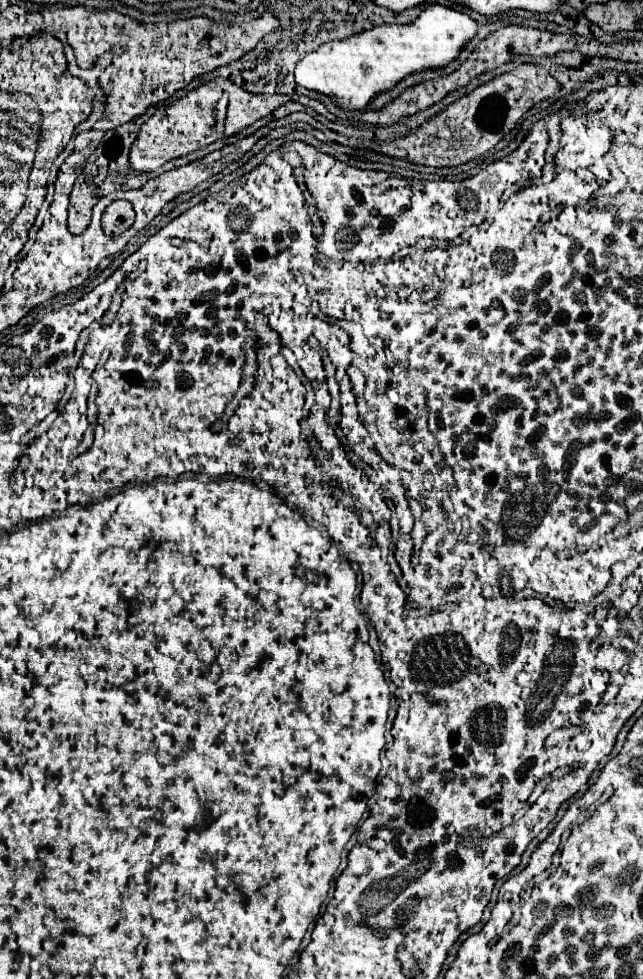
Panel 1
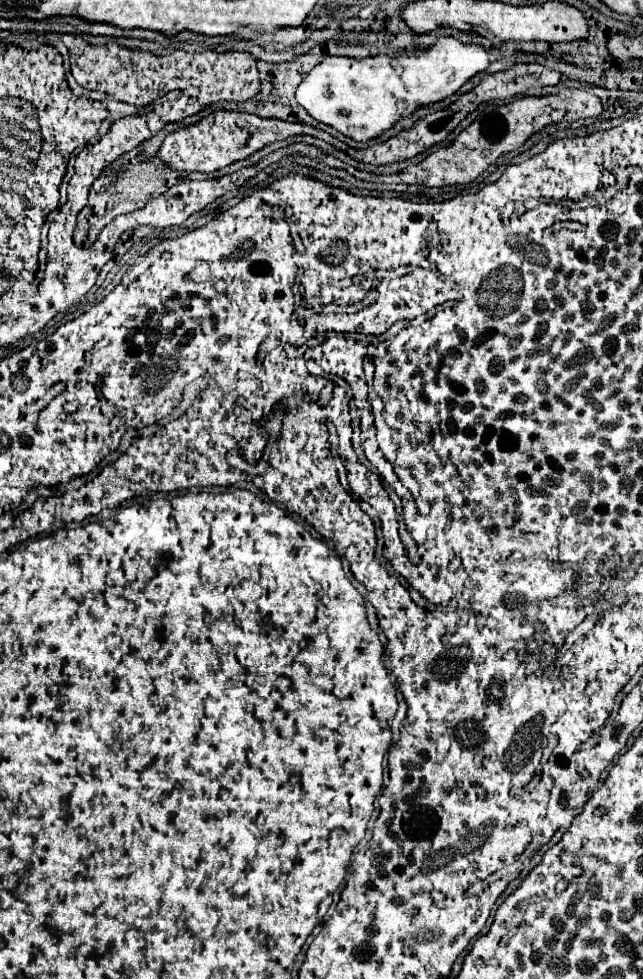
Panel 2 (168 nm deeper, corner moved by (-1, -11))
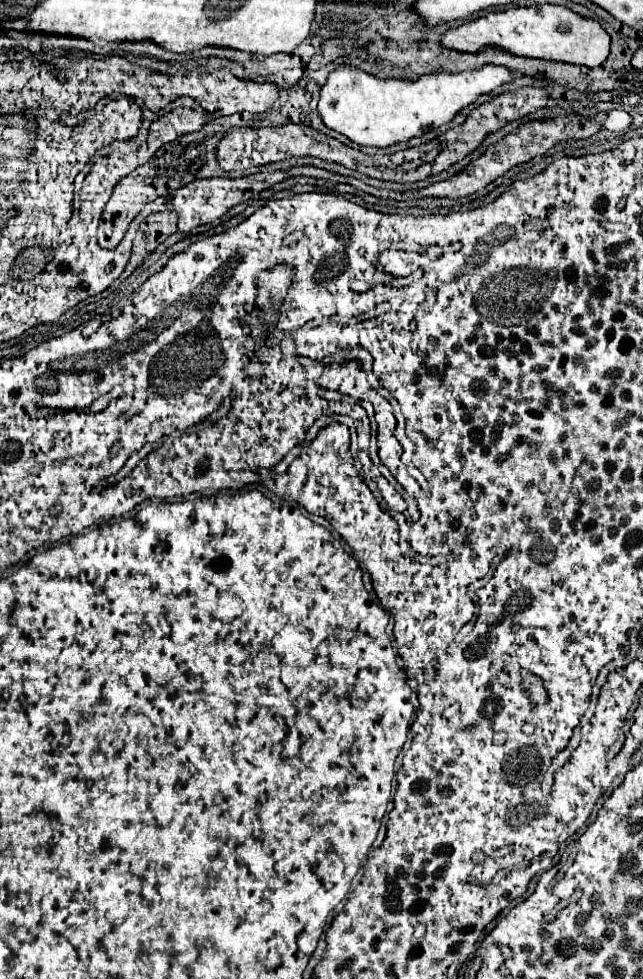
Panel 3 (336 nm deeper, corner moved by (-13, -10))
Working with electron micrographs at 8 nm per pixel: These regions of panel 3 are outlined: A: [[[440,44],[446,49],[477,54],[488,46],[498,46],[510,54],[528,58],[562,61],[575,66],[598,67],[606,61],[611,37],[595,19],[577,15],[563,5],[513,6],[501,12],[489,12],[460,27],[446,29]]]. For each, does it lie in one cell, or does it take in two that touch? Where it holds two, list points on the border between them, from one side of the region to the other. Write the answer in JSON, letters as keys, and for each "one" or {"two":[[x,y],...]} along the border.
{"A":"one"}

